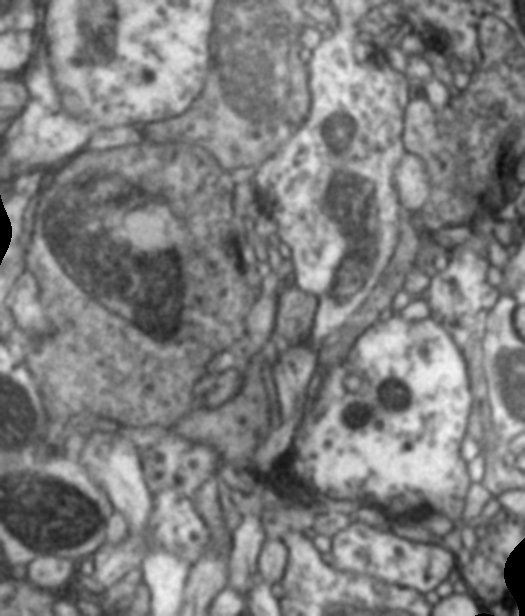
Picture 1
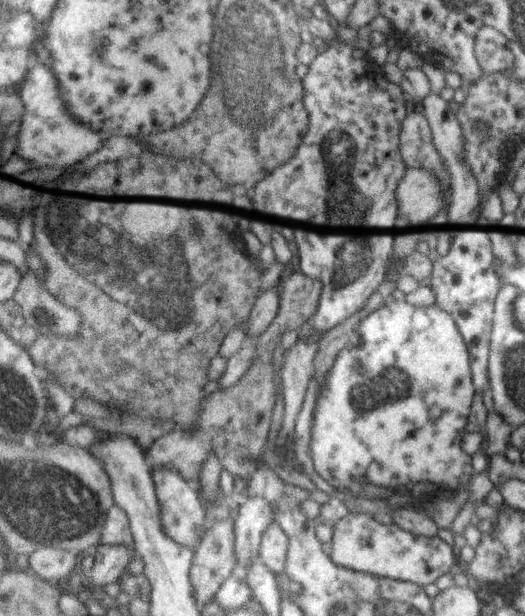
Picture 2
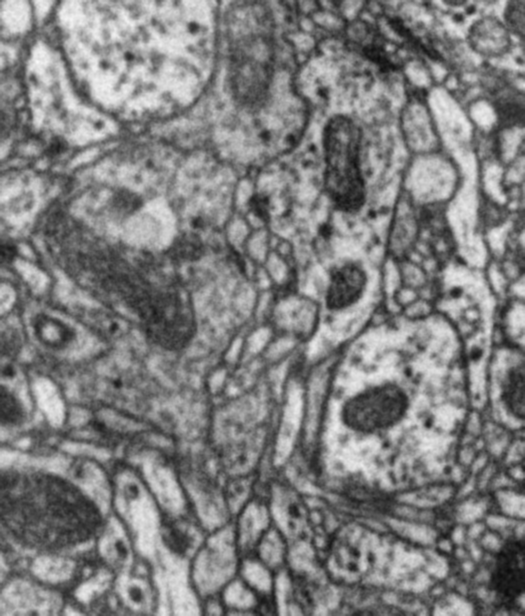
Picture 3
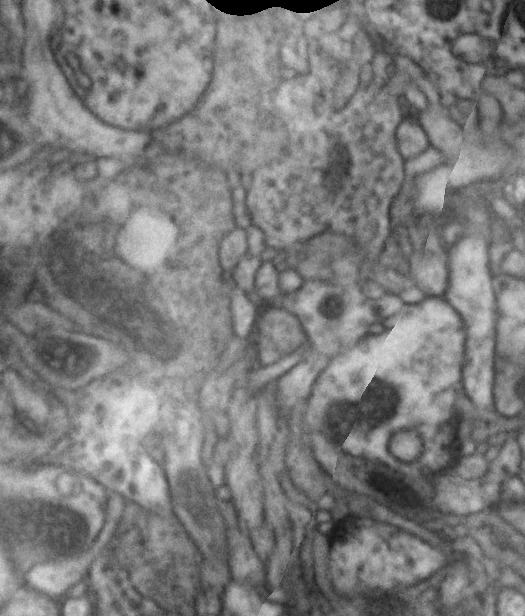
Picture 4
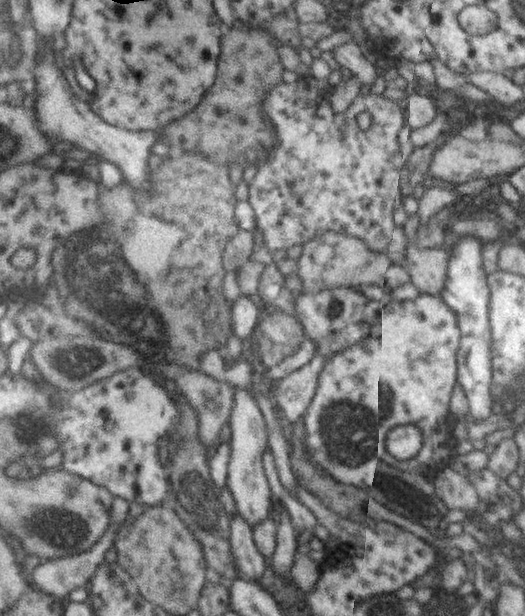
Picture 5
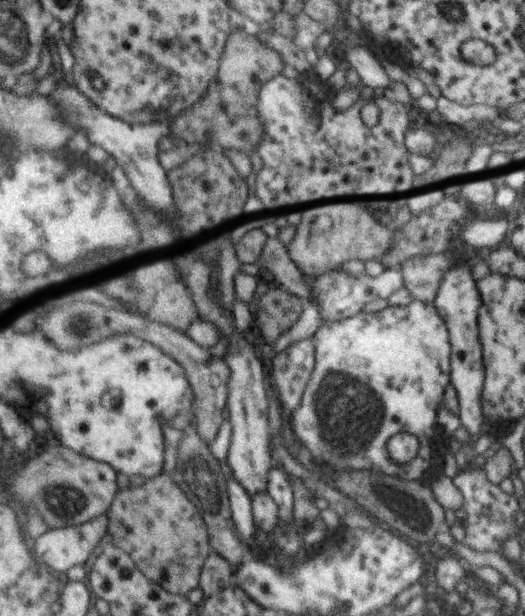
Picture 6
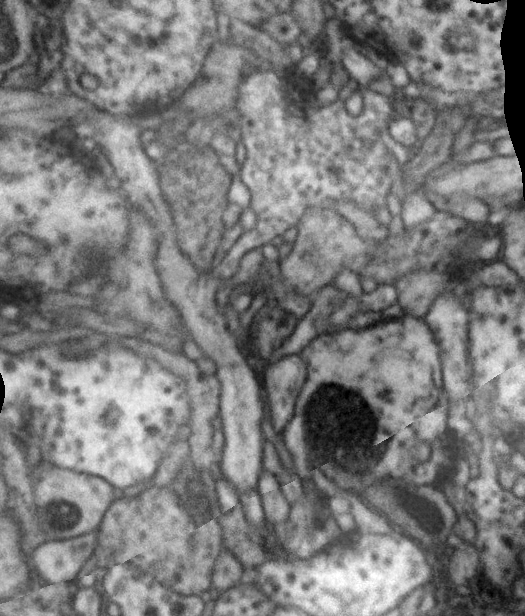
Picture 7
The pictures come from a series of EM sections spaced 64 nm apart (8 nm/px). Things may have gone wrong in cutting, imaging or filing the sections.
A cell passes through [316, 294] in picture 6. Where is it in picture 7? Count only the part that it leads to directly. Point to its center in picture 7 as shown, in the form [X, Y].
[384, 297]

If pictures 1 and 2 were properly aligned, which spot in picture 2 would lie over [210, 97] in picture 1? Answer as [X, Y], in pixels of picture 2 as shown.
[208, 108]

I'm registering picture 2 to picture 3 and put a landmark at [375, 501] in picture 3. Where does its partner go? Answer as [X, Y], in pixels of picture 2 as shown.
[377, 490]

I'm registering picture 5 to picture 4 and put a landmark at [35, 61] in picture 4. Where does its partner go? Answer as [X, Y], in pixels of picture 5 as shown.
[38, 64]

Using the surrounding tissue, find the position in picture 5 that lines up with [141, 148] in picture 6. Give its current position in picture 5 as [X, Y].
[133, 150]

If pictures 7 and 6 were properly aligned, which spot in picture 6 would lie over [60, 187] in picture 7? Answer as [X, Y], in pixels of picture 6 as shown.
[76, 201]

